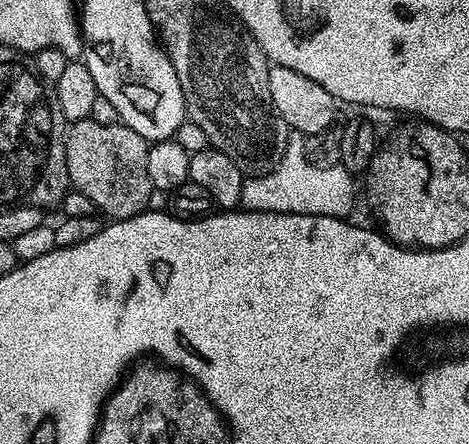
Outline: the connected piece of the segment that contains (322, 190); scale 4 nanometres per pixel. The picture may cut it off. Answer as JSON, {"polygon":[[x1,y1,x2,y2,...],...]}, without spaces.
{"polygon":[[292,137,288,140,282,161,278,161,274,170,265,175,245,178,240,207,245,211,262,213,294,213,348,219,352,206,356,203,356,183,352,179,355,179,353,172,344,167,318,169,318,165,310,165,310,161,304,156,304,139]]}

